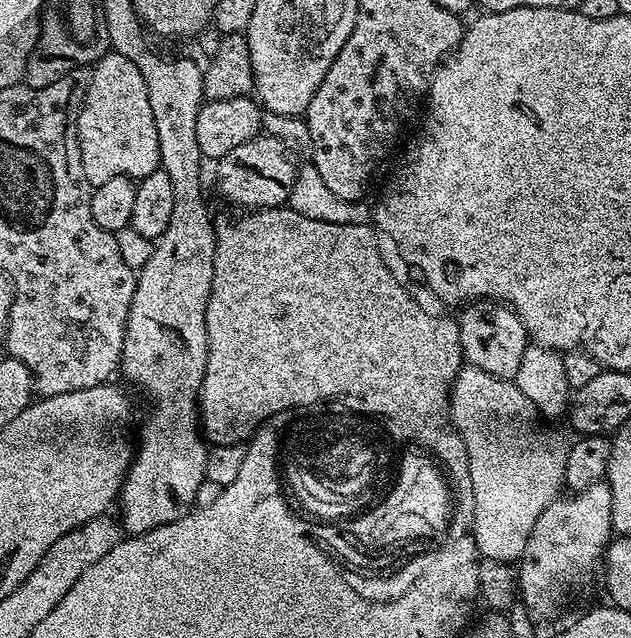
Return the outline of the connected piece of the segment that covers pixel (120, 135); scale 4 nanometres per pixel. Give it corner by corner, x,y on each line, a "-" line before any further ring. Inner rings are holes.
111,52
97,58
91,71
88,90
84,93
80,115
76,118
76,139
80,145
82,172
86,172
86,180
95,188
106,184
106,180
114,180
114,176
126,176
133,180
150,176
161,169
160,149
158,128
154,128
154,112
150,112
150,96
146,80
142,80
142,72
138,72
134,60

